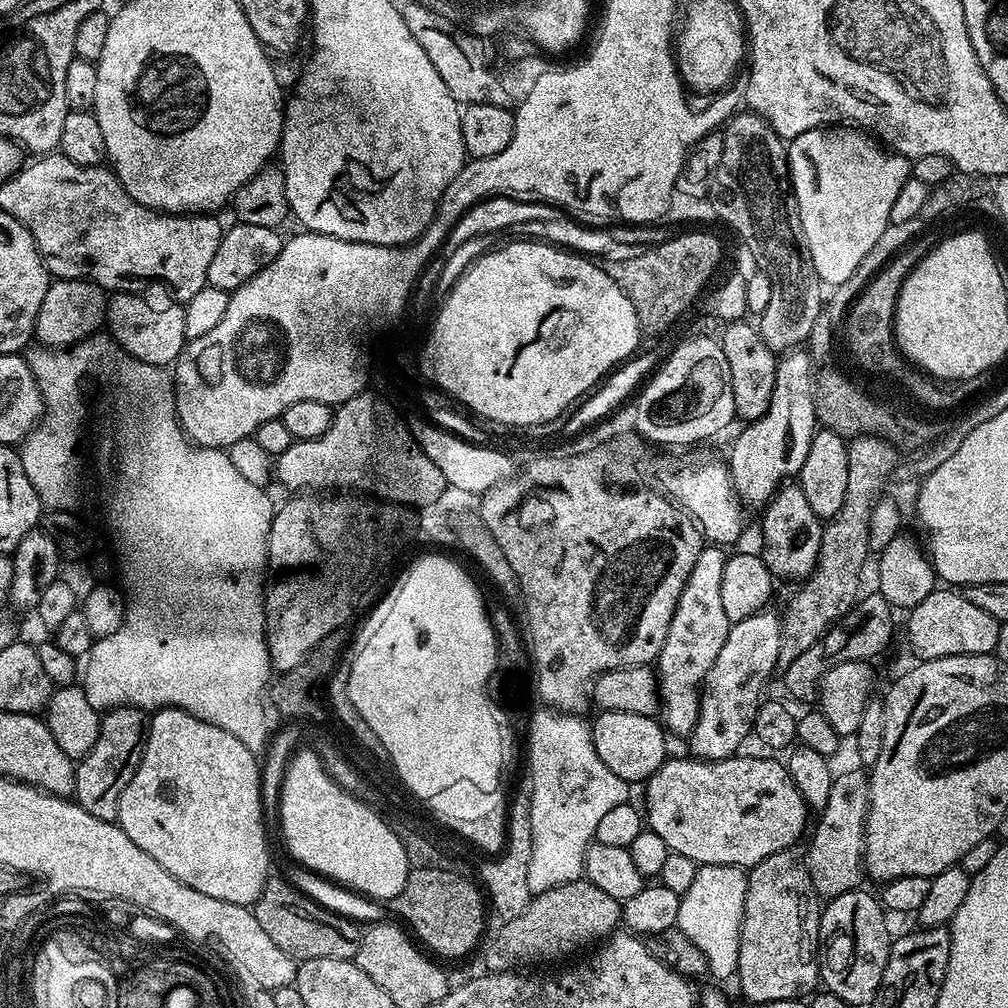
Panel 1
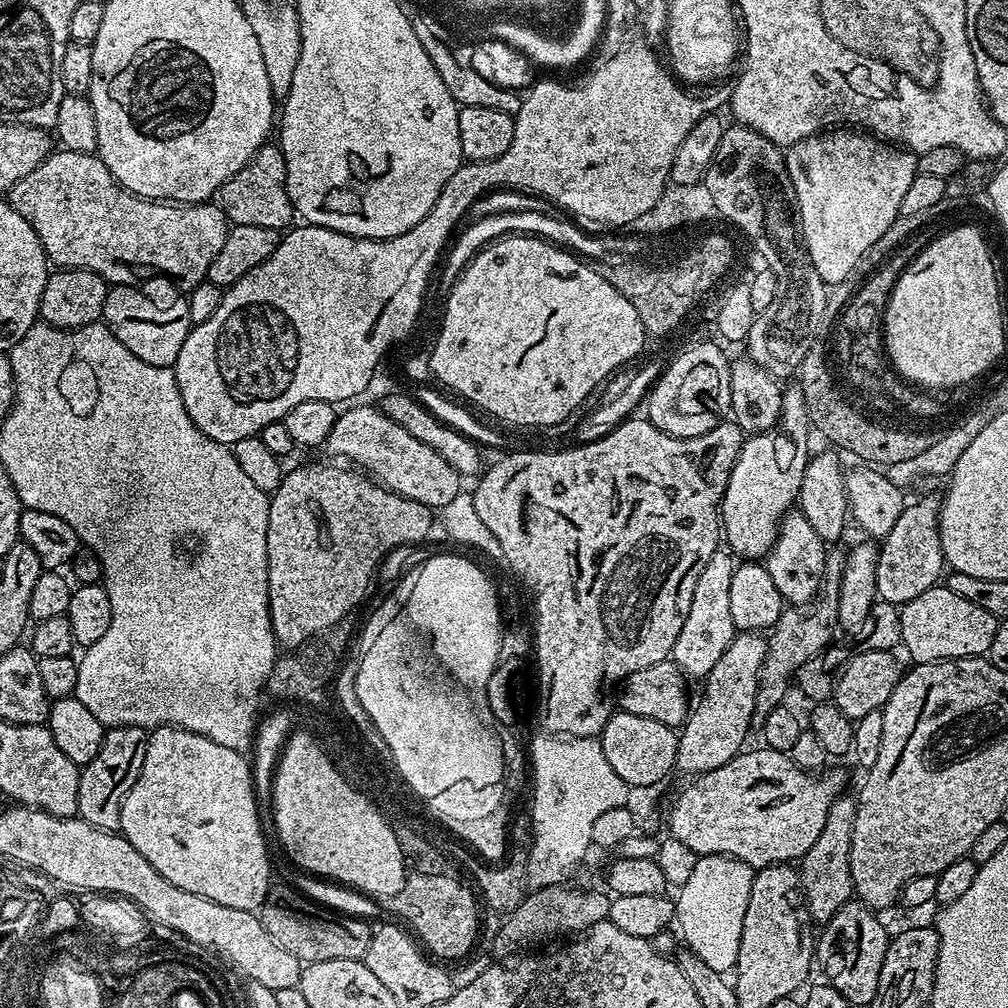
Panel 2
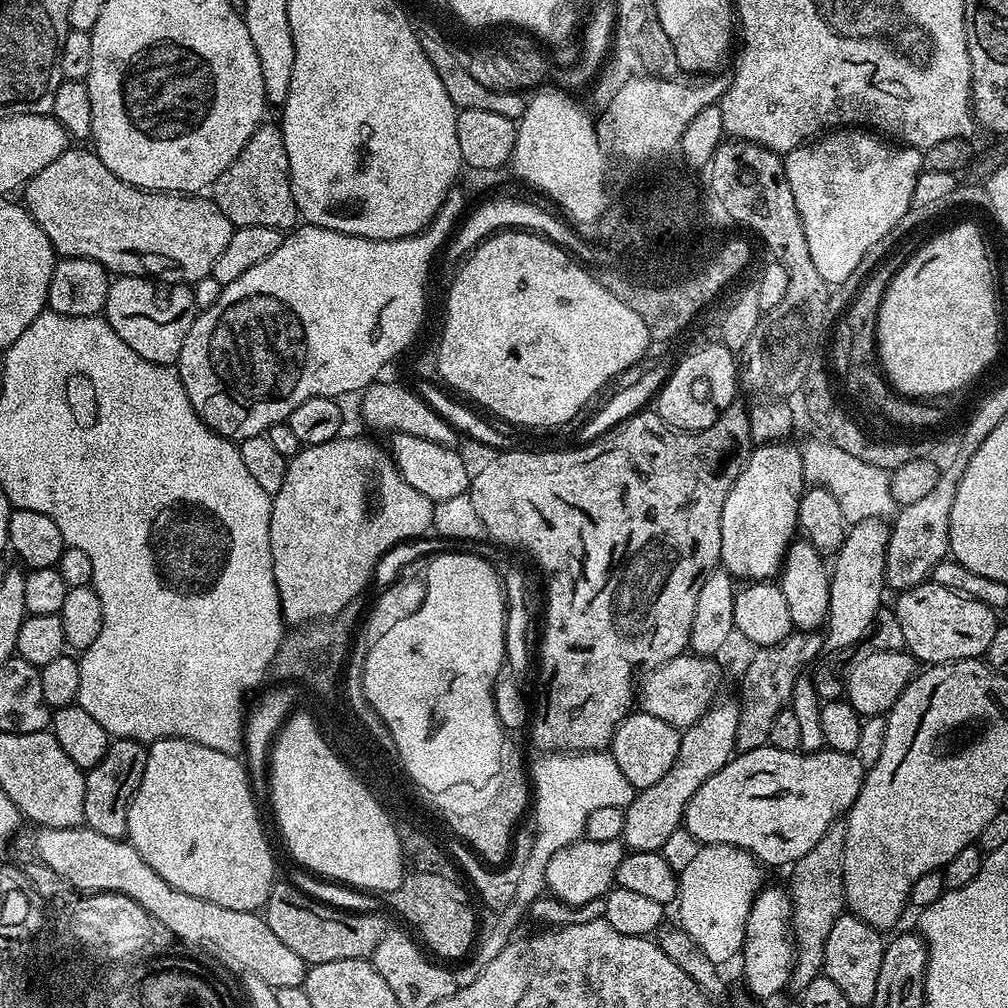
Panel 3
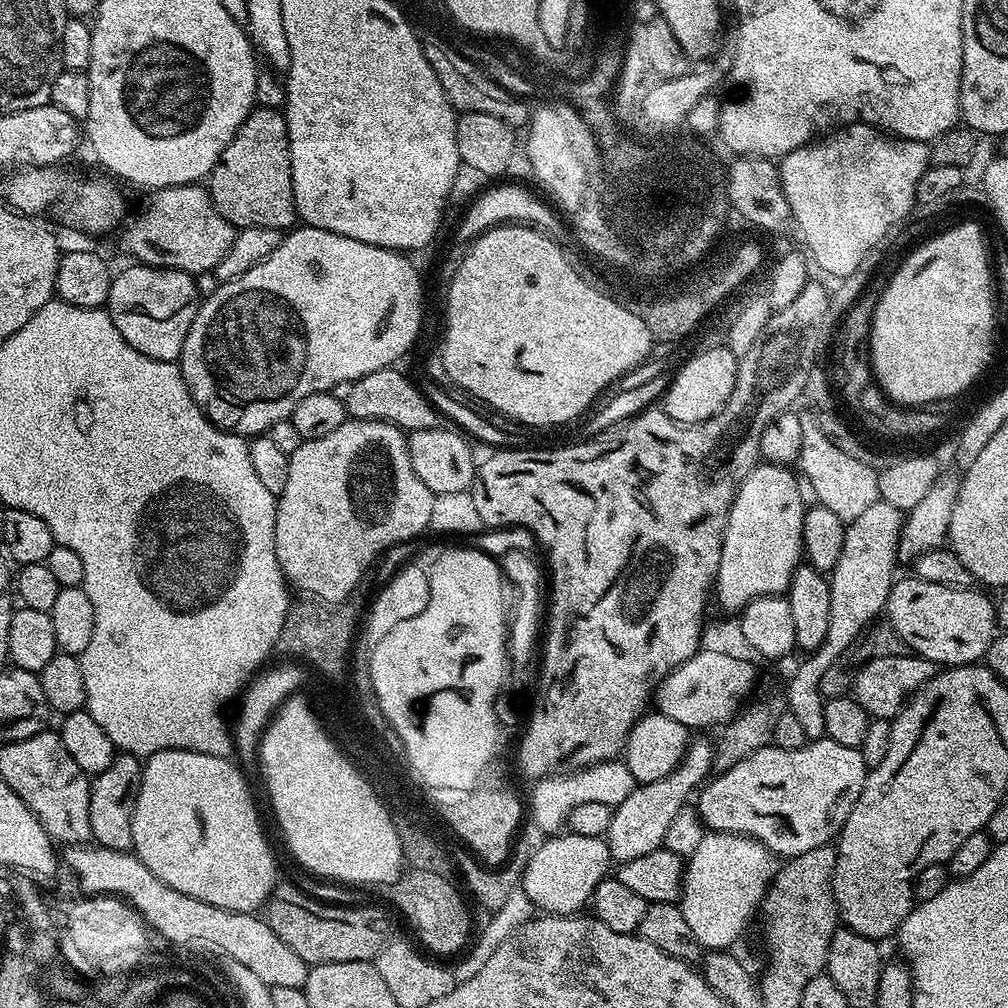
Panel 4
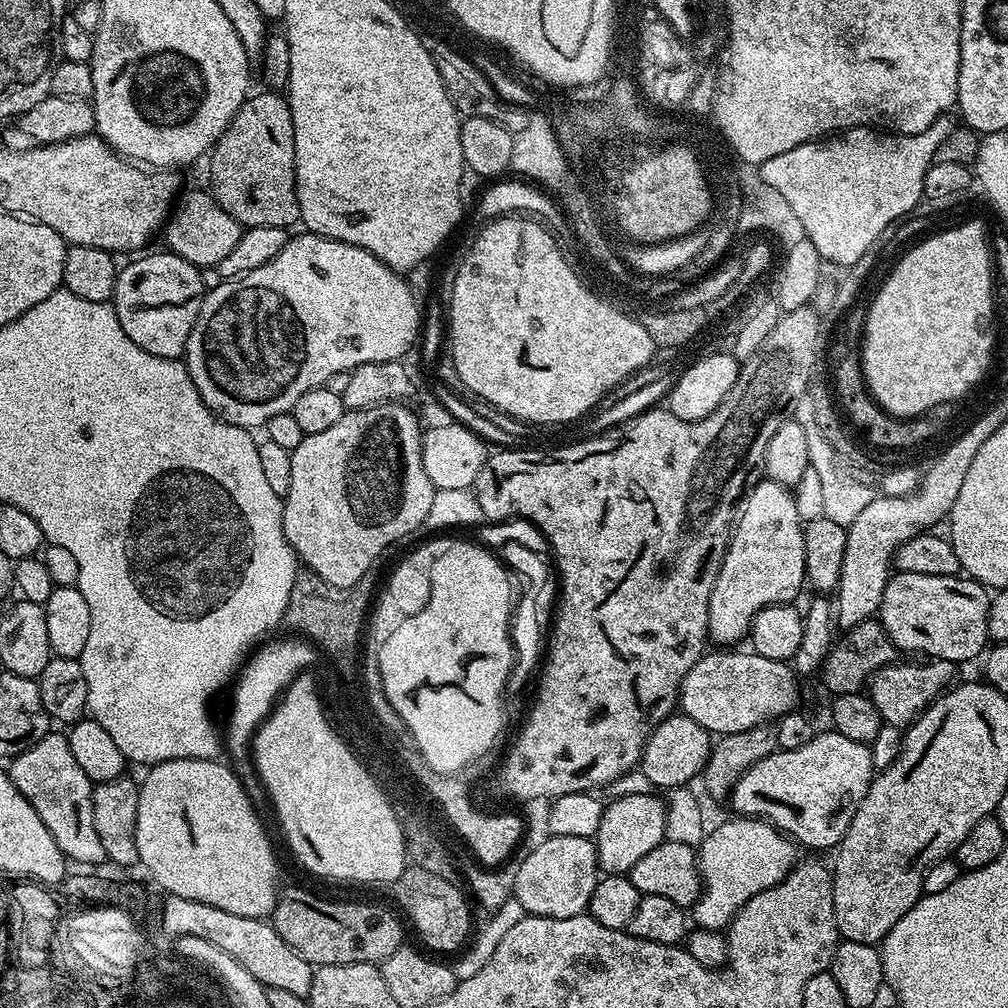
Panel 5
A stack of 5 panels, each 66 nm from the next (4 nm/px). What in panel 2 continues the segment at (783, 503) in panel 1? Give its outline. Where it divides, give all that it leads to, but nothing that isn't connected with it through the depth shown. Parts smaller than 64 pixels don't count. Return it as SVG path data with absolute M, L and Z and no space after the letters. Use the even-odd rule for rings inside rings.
M790 510L780 522L780 533L776 536L774 546L767 554L766 567L774 586L778 586L778 594L782 594L785 605L799 606L815 600L820 594L824 581L826 558L829 549L814 526L810 526L806 514L798 510Z

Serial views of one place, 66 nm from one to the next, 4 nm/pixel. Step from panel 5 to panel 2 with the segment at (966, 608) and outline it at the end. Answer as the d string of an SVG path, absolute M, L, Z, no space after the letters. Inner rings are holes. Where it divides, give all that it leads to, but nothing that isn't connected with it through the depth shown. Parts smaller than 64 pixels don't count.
M937 586L918 594L914 602L900 608L902 638L900 644L916 664L932 664L935 660L961 660L967 656L983 657L990 650L997 626L995 616L986 614L982 606L974 606L967 598L954 594L947 586Z

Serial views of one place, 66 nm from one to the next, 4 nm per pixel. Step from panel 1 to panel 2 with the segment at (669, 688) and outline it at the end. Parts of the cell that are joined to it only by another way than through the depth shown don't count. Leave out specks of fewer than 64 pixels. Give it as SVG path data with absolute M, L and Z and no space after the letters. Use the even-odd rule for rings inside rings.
M717 550L710 562L706 562L706 570L698 574L698 586L694 586L694 599L690 602L690 614L686 614L686 622L682 622L682 631L672 647L670 657L673 664L680 667L685 677L700 676L706 678L710 670L726 654L730 642L738 633L734 626L734 618L730 618L730 582L734 578L737 561L728 550Z

